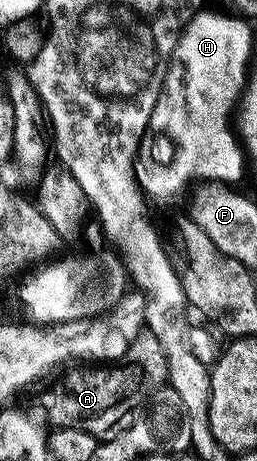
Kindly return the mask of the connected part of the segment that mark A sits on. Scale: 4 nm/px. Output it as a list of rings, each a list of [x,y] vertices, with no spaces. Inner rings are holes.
[[[146,331],[131,341],[129,359],[102,364],[96,369],[71,369],[40,395],[39,405],[47,416],[48,426],[77,427],[89,431],[101,443],[112,441],[133,424],[131,412],[138,405],[146,406],[151,394],[168,380],[165,351],[161,351],[161,343],[157,343],[154,335]]]

